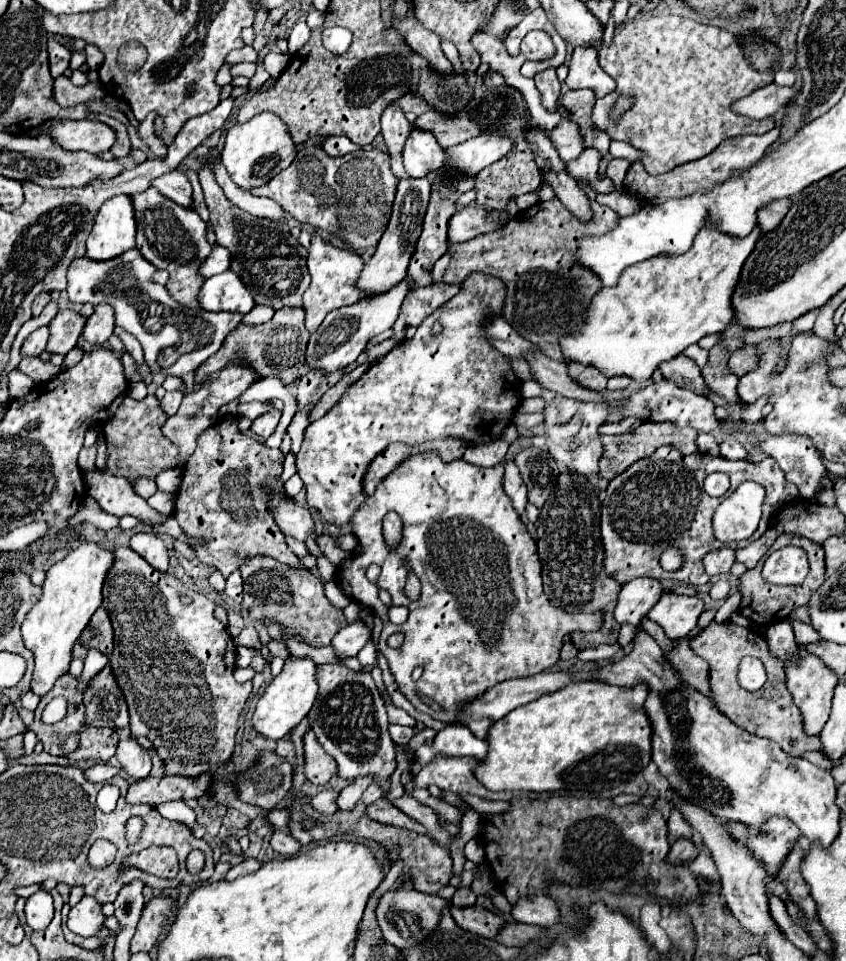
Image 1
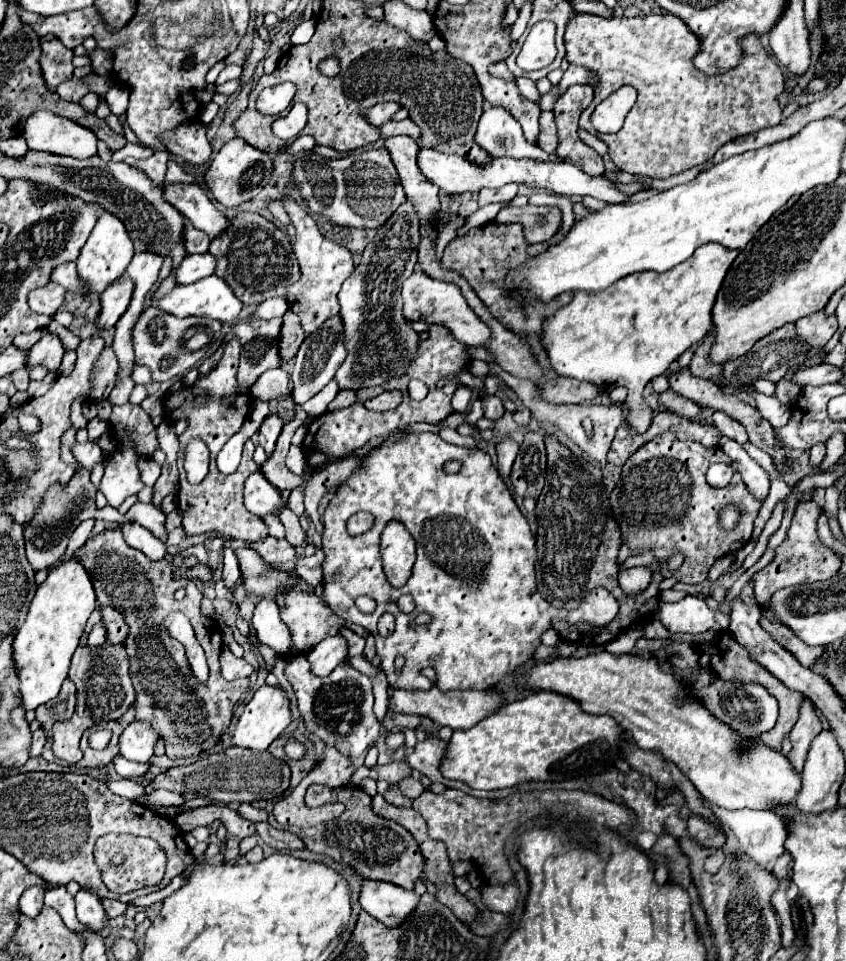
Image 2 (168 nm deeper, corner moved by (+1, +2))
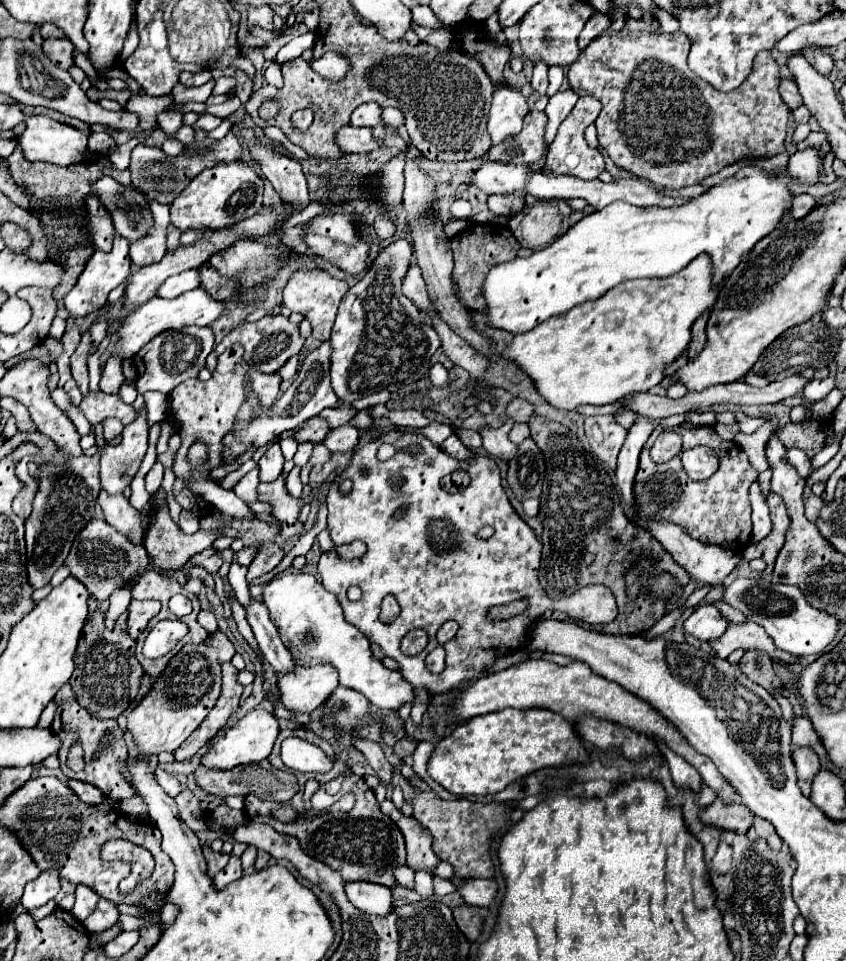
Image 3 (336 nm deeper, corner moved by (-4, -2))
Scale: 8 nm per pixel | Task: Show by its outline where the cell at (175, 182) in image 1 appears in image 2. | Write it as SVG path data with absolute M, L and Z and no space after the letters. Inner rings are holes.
M170 184L164 188L164 198L192 222L194 228L208 234L210 240L226 232L230 226L228 218L214 206L206 192L198 184Z

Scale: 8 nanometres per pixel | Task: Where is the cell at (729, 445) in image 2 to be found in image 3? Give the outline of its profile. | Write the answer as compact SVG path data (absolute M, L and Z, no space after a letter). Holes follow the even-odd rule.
M755 480L749 488L749 502L753 508L753 542L763 540L771 532L771 520L769 520L769 506L765 500L765 494L761 492L759 480Z

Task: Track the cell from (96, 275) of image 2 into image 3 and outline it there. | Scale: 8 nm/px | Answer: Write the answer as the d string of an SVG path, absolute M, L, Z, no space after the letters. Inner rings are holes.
M115 236L113 240L113 250L107 254L107 252L101 252L101 250L95 250L91 254L91 258L87 260L87 266L85 270L81 272L77 284L73 286L73 290L63 298L65 302L65 308L69 310L69 314L73 318L79 318L79 316L87 316L91 312L97 312L101 306L105 306L107 302L107 294L117 288L119 284L125 282L125 278L131 274L131 256L129 256L129 242L123 238L123 236Z

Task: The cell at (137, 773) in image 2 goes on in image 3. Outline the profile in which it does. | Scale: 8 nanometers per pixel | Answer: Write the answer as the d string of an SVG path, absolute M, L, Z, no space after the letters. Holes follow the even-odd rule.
M160 767L156 768L154 775L159 785L161 785L169 796L177 796L177 794L181 792L180 783L177 781L177 779L165 772Z

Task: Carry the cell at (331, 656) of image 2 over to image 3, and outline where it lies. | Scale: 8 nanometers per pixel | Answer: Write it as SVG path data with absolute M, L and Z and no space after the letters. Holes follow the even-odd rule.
M331 664L297 666L295 672L277 678L285 708L299 712L315 710L317 704L323 704L323 700L327 700L337 684L337 668Z

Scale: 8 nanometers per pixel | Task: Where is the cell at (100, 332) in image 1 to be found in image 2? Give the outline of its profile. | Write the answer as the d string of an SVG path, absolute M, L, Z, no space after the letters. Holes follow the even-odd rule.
M118 278L114 284L110 284L100 296L102 312L98 316L96 326L102 330L116 326L116 320L122 316L122 312L126 312L130 304L132 292L134 292L134 282L130 278Z

